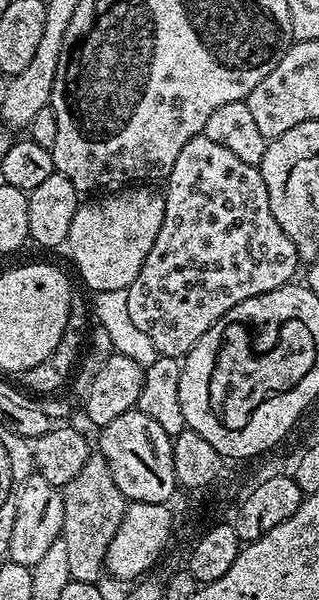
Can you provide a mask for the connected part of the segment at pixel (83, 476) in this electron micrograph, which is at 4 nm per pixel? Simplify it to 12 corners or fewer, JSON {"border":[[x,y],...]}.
{"border":[[91,454],[61,491],[69,574],[99,584],[129,501]]}

